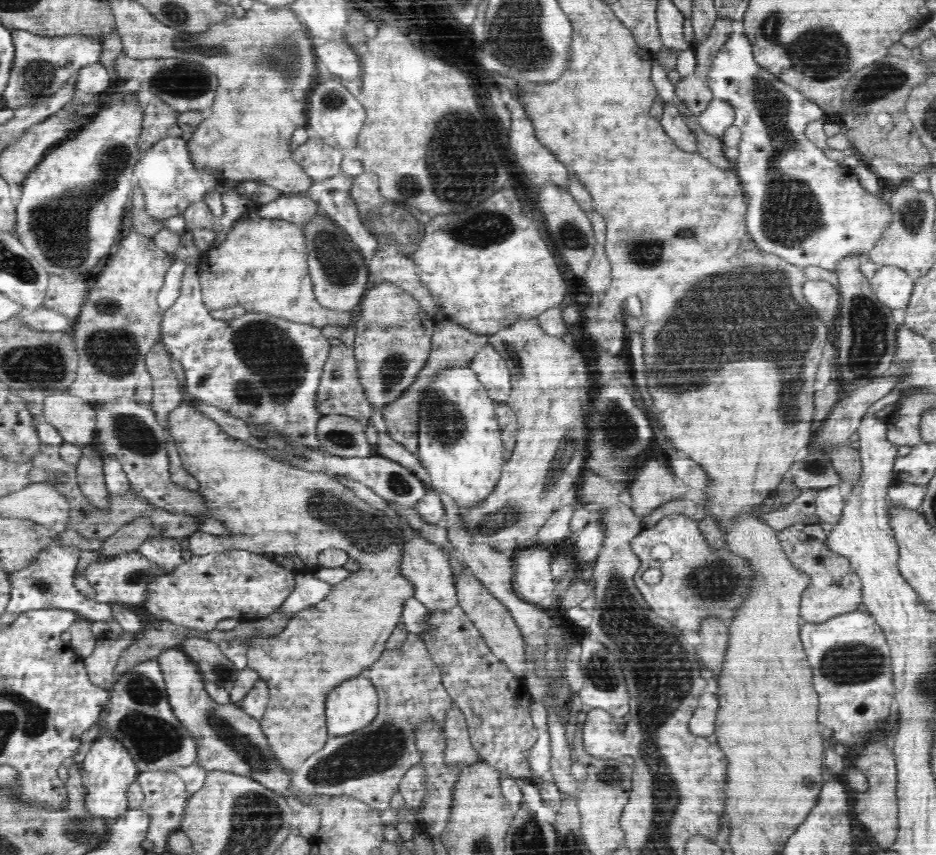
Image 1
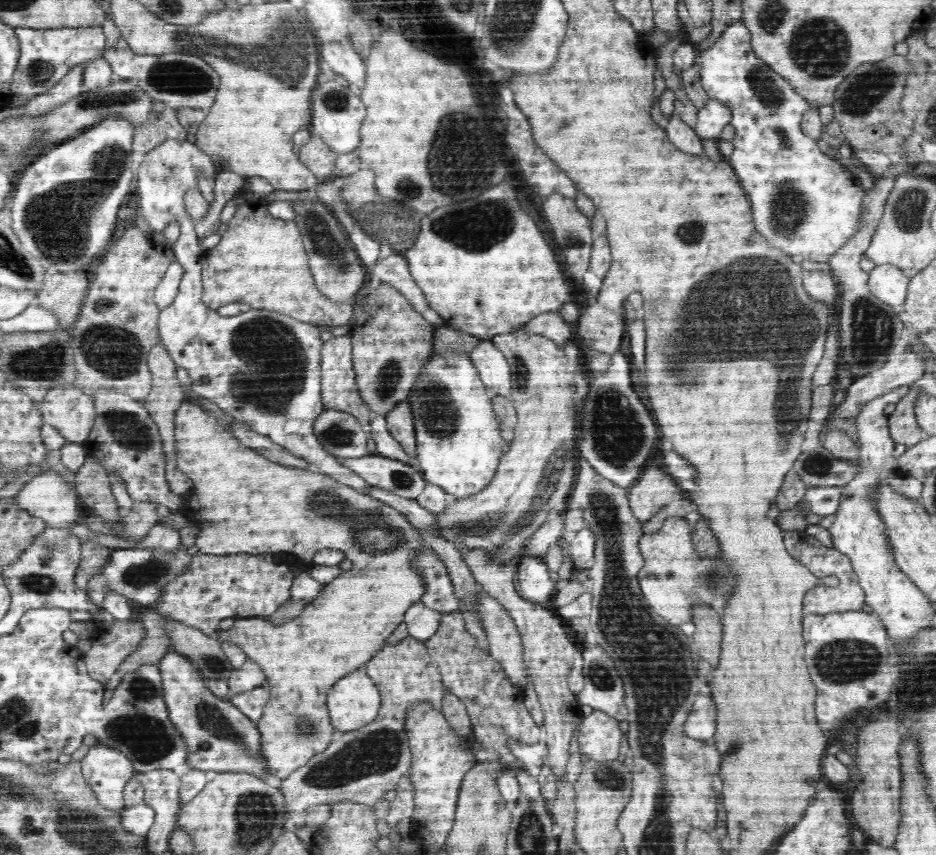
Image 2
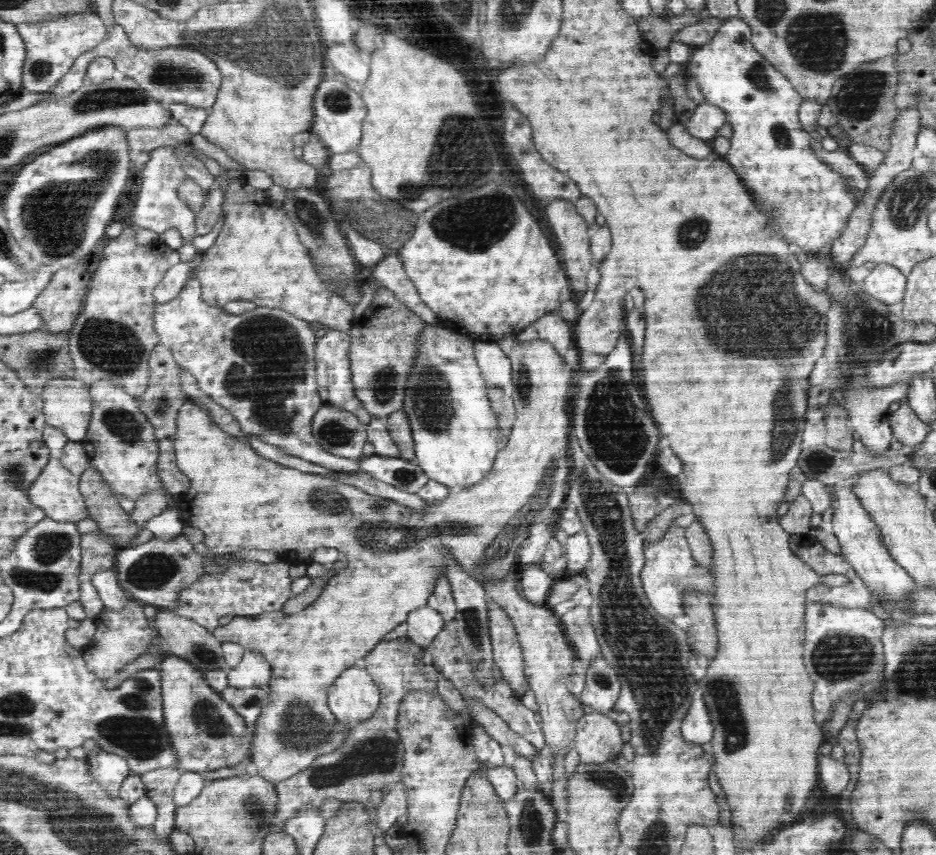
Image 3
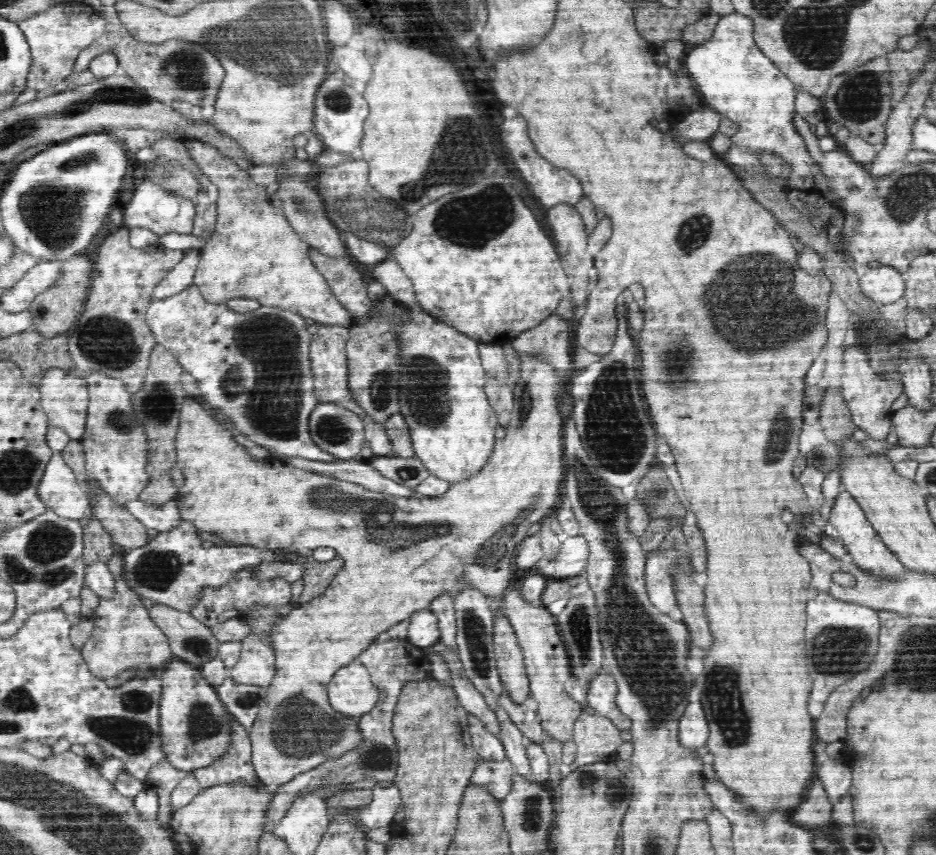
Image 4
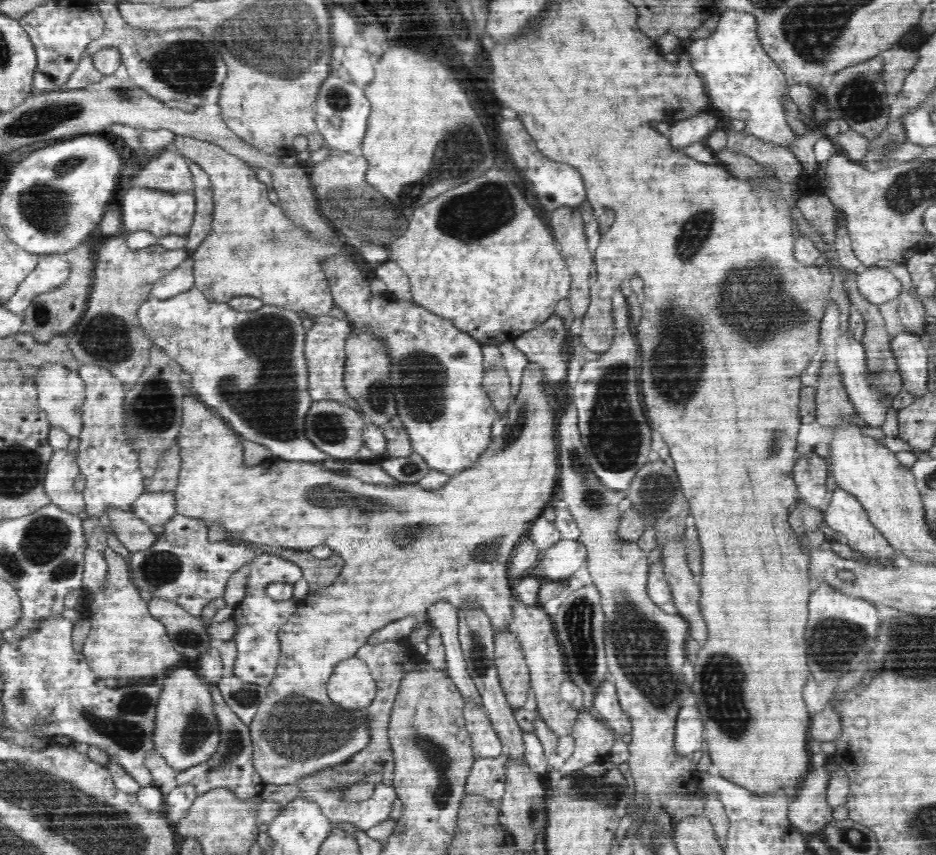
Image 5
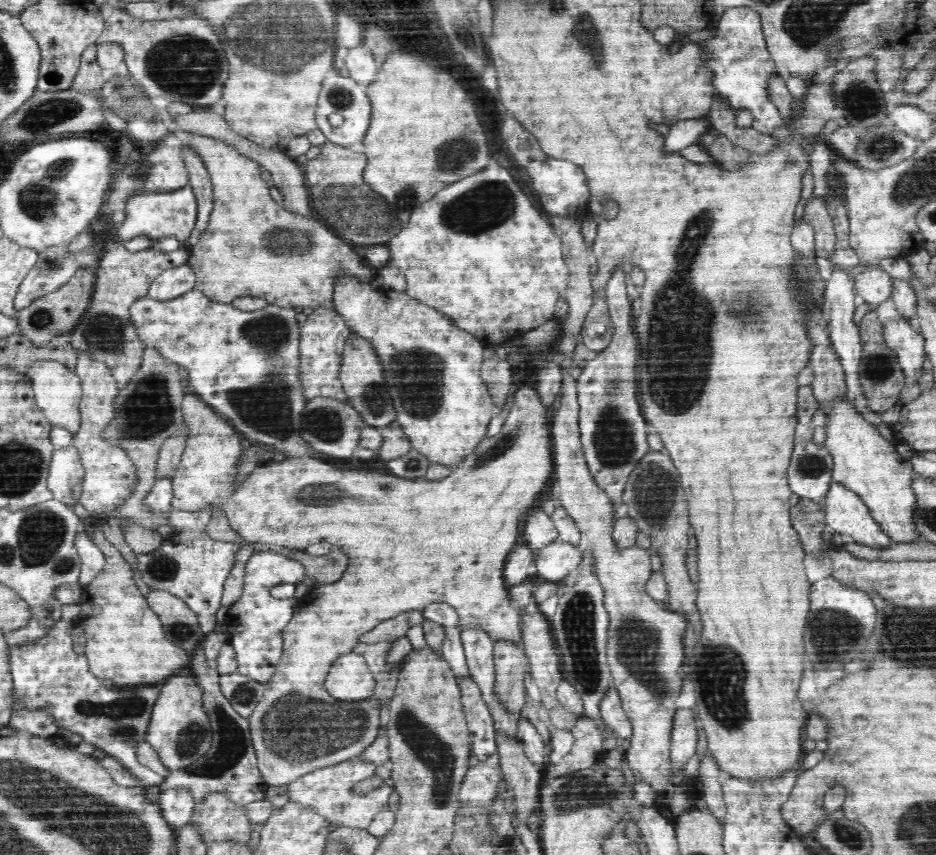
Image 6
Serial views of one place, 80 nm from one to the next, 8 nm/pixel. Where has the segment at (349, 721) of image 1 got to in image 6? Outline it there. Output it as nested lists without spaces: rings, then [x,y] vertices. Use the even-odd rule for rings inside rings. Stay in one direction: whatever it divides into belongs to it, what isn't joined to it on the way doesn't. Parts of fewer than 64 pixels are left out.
[[[350,652],[332,664],[326,688],[336,700],[366,700],[374,695],[375,680],[365,658]]]

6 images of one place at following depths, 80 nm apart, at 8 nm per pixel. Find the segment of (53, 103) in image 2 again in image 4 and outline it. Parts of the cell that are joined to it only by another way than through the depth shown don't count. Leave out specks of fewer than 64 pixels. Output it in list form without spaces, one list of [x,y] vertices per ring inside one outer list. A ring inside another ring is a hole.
[[[101,5],[98,11],[106,20],[106,30],[96,42],[77,56],[73,72],[84,72],[95,56],[110,52],[117,56],[118,64],[126,74],[160,102],[170,104],[174,100],[180,100],[189,102],[196,110],[202,106],[212,106],[216,102],[220,84],[224,80],[224,68],[207,48],[200,48],[199,44],[187,40],[166,40],[162,44],[140,42],[122,25],[114,5]]]

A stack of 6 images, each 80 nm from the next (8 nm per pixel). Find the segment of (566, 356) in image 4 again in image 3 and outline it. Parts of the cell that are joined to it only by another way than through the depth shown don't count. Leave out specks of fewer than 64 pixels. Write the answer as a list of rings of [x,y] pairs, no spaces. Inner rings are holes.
[[[546,314],[538,318],[536,322],[530,323],[530,326],[524,327],[517,337],[522,343],[533,340],[552,342],[560,356],[566,356],[566,352],[575,346],[572,328],[559,314]]]

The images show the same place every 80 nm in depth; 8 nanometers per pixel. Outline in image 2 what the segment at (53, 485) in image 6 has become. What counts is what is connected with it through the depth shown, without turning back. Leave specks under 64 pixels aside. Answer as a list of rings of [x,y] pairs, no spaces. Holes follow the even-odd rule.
[[[53,470],[33,477],[17,495],[18,498],[14,498],[15,508],[25,510],[47,526],[58,528],[71,528],[83,505],[76,489]]]

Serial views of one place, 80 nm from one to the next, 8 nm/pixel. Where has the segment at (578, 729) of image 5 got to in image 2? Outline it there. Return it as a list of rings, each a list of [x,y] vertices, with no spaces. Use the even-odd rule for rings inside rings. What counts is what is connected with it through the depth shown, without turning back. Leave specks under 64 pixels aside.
[[[594,710],[583,718],[579,729],[579,752],[596,762],[612,761],[622,748],[622,730],[618,721],[606,712]]]

